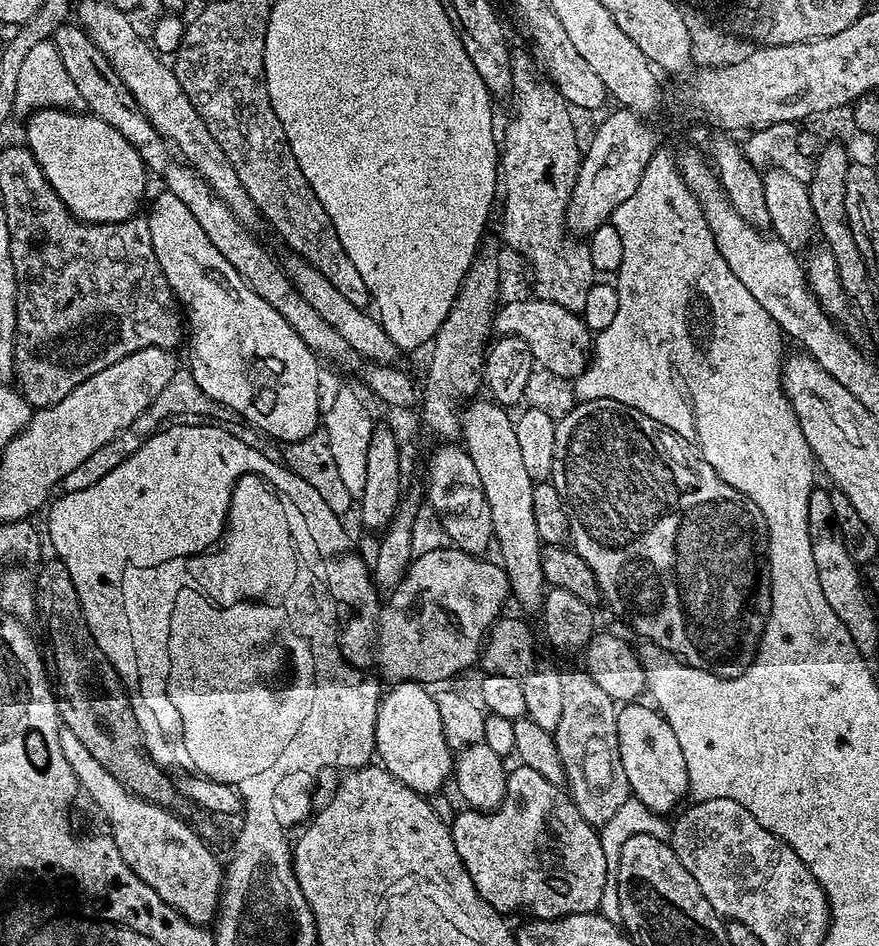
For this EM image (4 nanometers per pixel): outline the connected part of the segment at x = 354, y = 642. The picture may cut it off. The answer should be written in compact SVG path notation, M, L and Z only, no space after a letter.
M322 498L320 500L320 516L316 516L316 508L295 508L295 515L298 519L304 523L304 528L308 531L308 536L312 539L312 544L316 547L316 552L320 555L320 564L324 567L324 575L322 575L322 580L328 586L329 594L336 604L349 608L348 621L346 619L343 621L344 628L344 652L348 652L348 662L352 665L357 666L360 669L367 669L369 667L368 663L373 660L376 663L375 671L378 673L379 679L381 681L387 682L389 680L389 685L400 685L404 681L416 681L420 685L433 686L432 684L439 685L441 682L448 680L454 676L459 675L460 672L466 671L468 668L473 667L479 661L480 653L483 649L485 640L488 639L489 632L492 631L492 625L496 623L497 620L501 619L502 613L505 611L504 603L510 600L510 589L508 587L508 575L505 574L503 567L499 563L484 560L488 558L481 558L479 555L473 554L471 552L464 552L462 549L455 546L445 546L439 548L438 550L424 550L421 551L420 556L417 555L412 561L412 565L408 567L408 573L406 578L400 585L396 588L394 593L394 599L397 600L396 612L383 612L380 609L380 600L382 600L381 593L377 592L376 585L372 582L372 574L367 564L365 557L361 556L357 545L354 540L348 537L348 532L344 529L345 521L334 514L334 510L330 510L330 506L326 506L326 502Z

